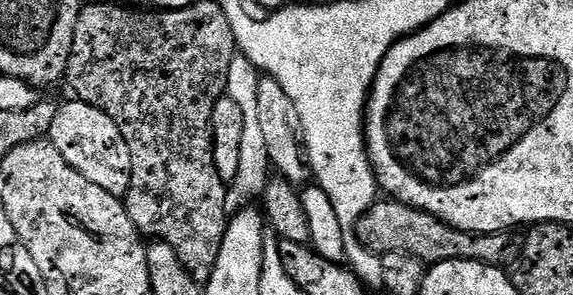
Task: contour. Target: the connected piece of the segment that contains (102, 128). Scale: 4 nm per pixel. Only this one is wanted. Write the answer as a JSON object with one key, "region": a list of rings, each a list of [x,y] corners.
{"region":[[[69,100],[62,102],[56,112],[56,120],[52,120],[48,140],[92,184],[104,188],[104,192],[112,192],[125,196],[132,180],[132,152],[120,132],[120,128],[100,108],[87,102]]]}

